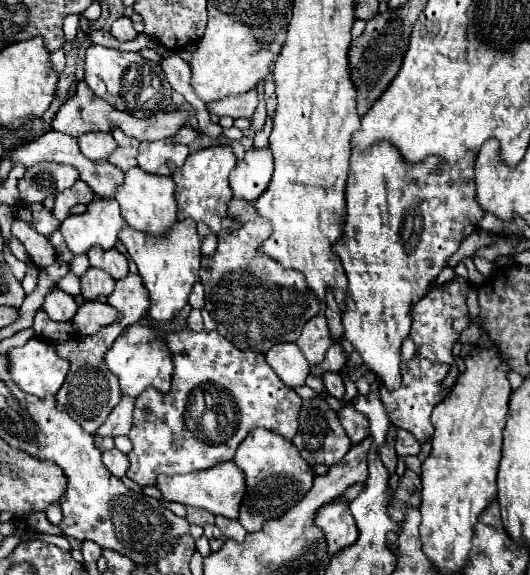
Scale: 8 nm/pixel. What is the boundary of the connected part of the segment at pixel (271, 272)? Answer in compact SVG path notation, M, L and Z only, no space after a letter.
M233 198L229 202L229 214L233 220L237 220L241 226L237 230L221 230L217 250L213 256L205 256L201 262L201 284L205 286L205 310L211 314L211 318L217 324L217 332L231 340L241 350L255 350L255 352L267 352L273 344L281 342L295 342L305 326L319 310L319 302L309 292L305 278L297 270L287 270L279 266L275 260L263 256L259 252L261 242L265 242L271 236L271 224L261 220L255 212L255 206Z

